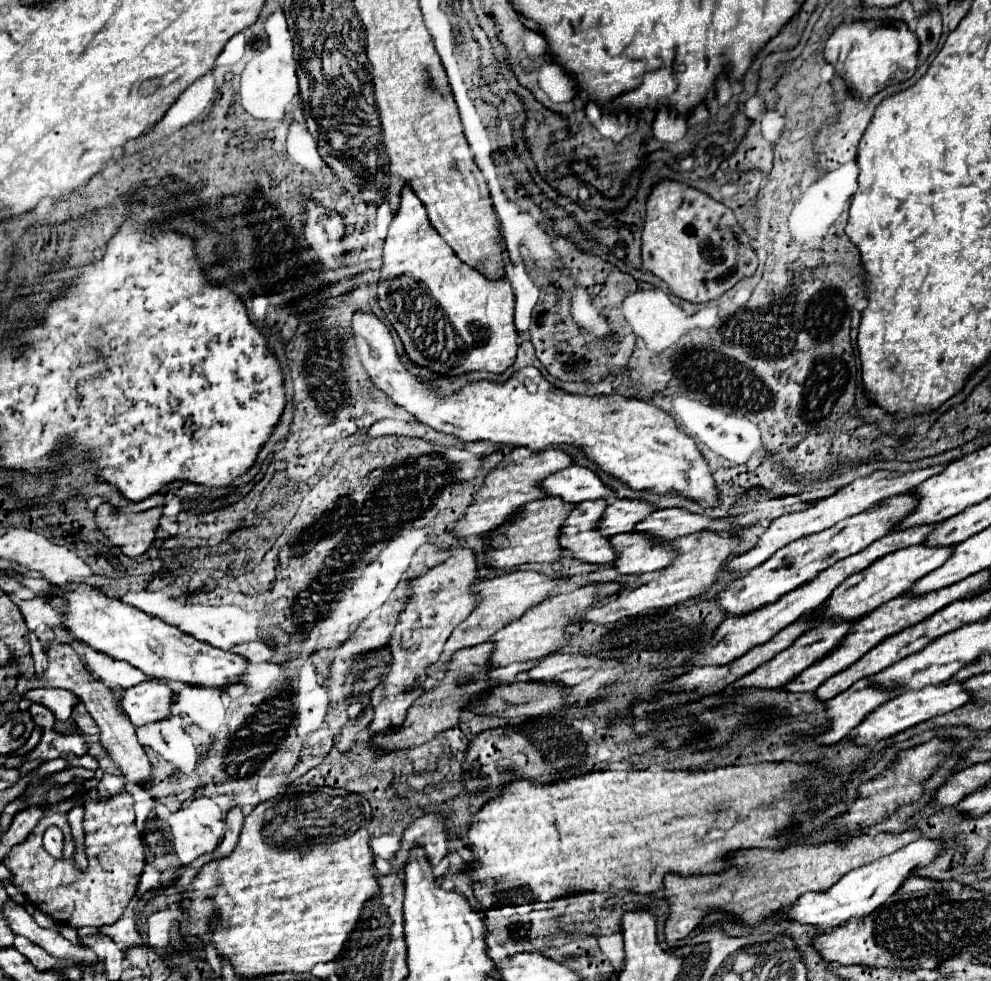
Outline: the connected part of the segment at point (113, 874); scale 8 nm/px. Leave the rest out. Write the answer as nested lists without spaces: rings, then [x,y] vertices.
[[[120,791],[112,797],[92,799],[84,795],[84,835],[85,852],[88,855],[86,871],[80,871],[76,863],[72,863],[74,843],[72,833],[66,821],[64,811],[72,807],[70,799],[64,799],[58,807],[46,809],[44,817],[37,826],[48,829],[56,825],[64,833],[63,853],[60,859],[48,855],[42,847],[42,833],[33,829],[24,843],[18,843],[4,857],[4,865],[12,873],[12,883],[22,889],[22,893],[34,903],[36,909],[52,917],[56,923],[68,923],[78,929],[84,925],[104,927],[114,925],[128,903],[138,895],[140,877],[146,865],[146,845],[142,841],[142,831],[136,827],[134,801],[126,791]]]

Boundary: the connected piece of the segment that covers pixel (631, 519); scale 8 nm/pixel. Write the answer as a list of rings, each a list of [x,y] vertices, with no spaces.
[[[630,499],[608,501],[608,507],[600,519],[600,533],[608,539],[614,537],[616,533],[630,533],[632,527],[650,513],[652,507],[646,501],[630,501]]]

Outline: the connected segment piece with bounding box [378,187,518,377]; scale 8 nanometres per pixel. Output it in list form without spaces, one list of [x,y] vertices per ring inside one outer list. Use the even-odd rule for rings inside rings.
[[[410,187],[402,191],[400,209],[384,243],[382,279],[396,281],[400,277],[408,277],[410,283],[400,287],[402,291],[394,291],[400,295],[378,295],[378,303],[414,365],[428,367],[436,375],[458,377],[472,371],[502,375],[514,363],[518,341],[510,281],[506,277],[488,281],[460,261],[430,225],[424,205]]]

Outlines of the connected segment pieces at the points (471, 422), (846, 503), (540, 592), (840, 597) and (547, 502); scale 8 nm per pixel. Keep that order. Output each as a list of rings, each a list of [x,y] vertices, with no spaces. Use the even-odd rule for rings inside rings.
[[[354,313],[352,321],[354,337],[356,337],[356,349],[362,359],[362,365],[366,367],[370,379],[378,389],[382,389],[396,405],[404,407],[408,413],[412,413],[420,423],[448,433],[456,435],[464,441],[494,441],[502,445],[518,445],[518,447],[528,447],[532,451],[542,451],[550,445],[574,445],[578,447],[590,461],[600,465],[600,469],[622,483],[626,483],[634,491],[654,491],[658,495],[668,495],[676,493],[686,499],[692,499],[700,503],[702,507],[716,507],[720,501],[720,493],[716,489],[716,481],[712,477],[712,471],[696,447],[694,439],[688,437],[674,417],[662,409],[658,409],[652,403],[638,401],[638,399],[626,399],[620,395],[596,395],[596,397],[580,397],[580,395],[570,395],[562,389],[556,389],[550,385],[536,367],[524,367],[518,369],[512,379],[506,383],[490,383],[490,381],[480,381],[468,385],[464,391],[444,397],[432,389],[430,383],[422,383],[414,379],[406,367],[402,365],[400,357],[396,355],[396,347],[392,341],[390,331],[386,325],[374,317],[372,313]]]
[[[938,465],[938,467],[930,467],[930,469],[920,469],[920,471],[910,471],[910,473],[890,473],[890,471],[876,471],[868,477],[860,477],[856,481],[852,481],[850,485],[842,487],[836,495],[830,495],[822,501],[816,501],[814,505],[810,505],[808,509],[800,511],[800,513],[788,513],[788,515],[782,515],[778,519],[774,519],[770,523],[770,527],[764,531],[764,535],[760,537],[760,541],[748,549],[746,553],[734,557],[726,569],[732,571],[732,573],[748,573],[752,571],[754,567],[758,567],[760,563],[764,563],[766,559],[770,559],[778,549],[782,549],[784,545],[796,541],[796,539],[802,539],[806,535],[812,535],[812,533],[820,533],[832,525],[836,525],[838,521],[846,519],[846,517],[852,517],[852,515],[858,515],[870,507],[874,507],[876,503],[888,499],[888,497],[894,497],[894,495],[900,495],[900,493],[906,493],[910,489],[914,489],[918,483],[926,481],[928,477],[932,475],[938,475],[940,471],[944,469],[944,465]]]
[[[514,571],[514,573],[508,573],[508,575],[502,575],[502,577],[494,577],[494,579],[486,579],[486,581],[480,581],[472,587],[472,593],[478,595],[478,603],[476,607],[472,609],[472,613],[468,615],[468,619],[464,623],[460,623],[450,639],[446,641],[444,645],[444,651],[440,655],[440,659],[436,661],[436,675],[442,677],[442,673],[446,671],[446,665],[450,661],[450,657],[454,655],[454,651],[458,649],[464,649],[464,647],[474,647],[474,645],[480,645],[480,643],[486,643],[496,631],[500,631],[500,627],[504,627],[506,623],[518,619],[520,615],[524,615],[524,611],[528,611],[530,607],[542,603],[548,595],[548,591],[560,583],[564,583],[566,579],[546,579],[544,575],[540,573],[534,573],[534,571]]]
[[[916,545],[916,547],[894,551],[892,555],[886,555],[884,559],[878,559],[876,563],[872,563],[872,567],[868,567],[868,569],[848,577],[844,583],[840,583],[840,587],[836,587],[836,591],[832,591],[828,601],[822,607],[818,607],[816,611],[812,611],[810,617],[814,621],[822,621],[822,619],[860,619],[866,613],[880,607],[882,603],[886,603],[888,599],[894,599],[896,595],[906,593],[908,587],[912,587],[912,583],[916,583],[920,577],[928,575],[930,571],[938,569],[948,559],[948,555],[952,555],[952,547]]]
[[[556,497],[536,499],[526,503],[522,511],[516,511],[504,525],[494,529],[490,535],[484,535],[484,551],[486,551],[486,565],[494,569],[512,569],[522,563],[544,563],[544,561],[558,561],[566,551],[558,545],[560,527],[564,517],[574,505],[564,503]]]

